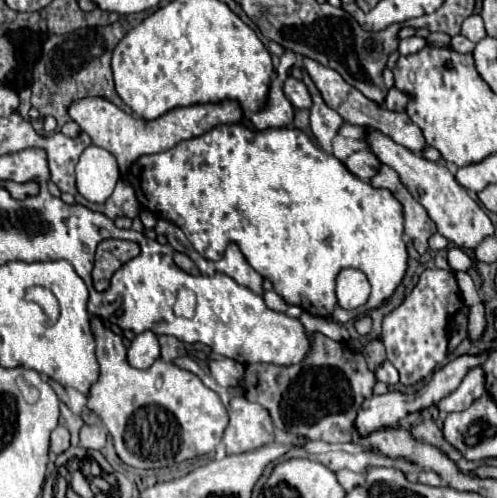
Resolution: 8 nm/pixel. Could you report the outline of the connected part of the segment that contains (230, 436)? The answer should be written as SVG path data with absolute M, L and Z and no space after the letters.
M233 397L229 405L229 417L231 419L223 435L229 455L259 449L275 439L275 427L269 411L265 411L265 407L259 403L251 403L245 397Z

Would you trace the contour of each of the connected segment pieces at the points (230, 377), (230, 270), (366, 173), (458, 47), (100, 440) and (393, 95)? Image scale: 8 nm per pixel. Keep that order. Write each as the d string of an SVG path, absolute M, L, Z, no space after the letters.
M221 359L221 361L211 361L209 363L211 377L217 381L221 387L237 387L239 381L243 379L243 365L233 361L233 359Z
M231 243L227 247L227 251L219 263L213 263L213 269L229 275L239 285L249 287L253 293L263 295L263 277L247 263L247 259L243 257L243 253L239 251L239 247L235 243Z
M357 151L345 159L345 167L363 181L369 181L377 173L379 165L379 159L371 151Z
M457 35L457 37L451 39L451 47L453 47L455 51L459 51L459 53L472 53L474 50L474 43L466 37Z
M85 425L83 433L81 433L81 443L87 449L101 449L105 445L105 429L101 425L97 425L97 427Z
M395 87L389 89L387 99L385 99L385 107L387 107L389 111L405 111L405 105L407 105L407 103L409 103L409 97L407 97L405 93L397 91Z

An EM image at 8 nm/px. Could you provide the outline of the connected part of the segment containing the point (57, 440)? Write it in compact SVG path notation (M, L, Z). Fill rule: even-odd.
M55 427L51 433L51 451L59 455L65 449L69 449L69 431L65 427Z

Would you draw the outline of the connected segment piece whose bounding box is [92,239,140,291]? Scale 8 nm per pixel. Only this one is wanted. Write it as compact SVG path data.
M105 239L97 245L92 271L93 287L97 291L105 291L113 273L129 259L139 254L139 246L131 241L121 239Z

